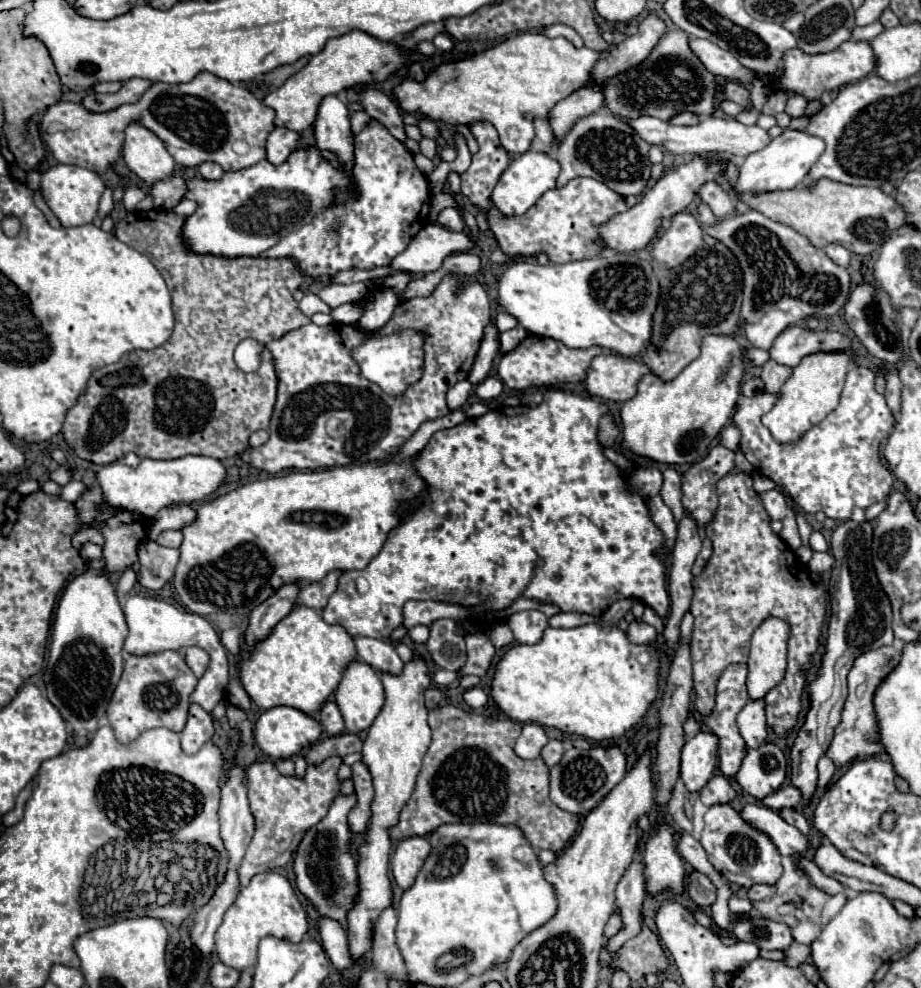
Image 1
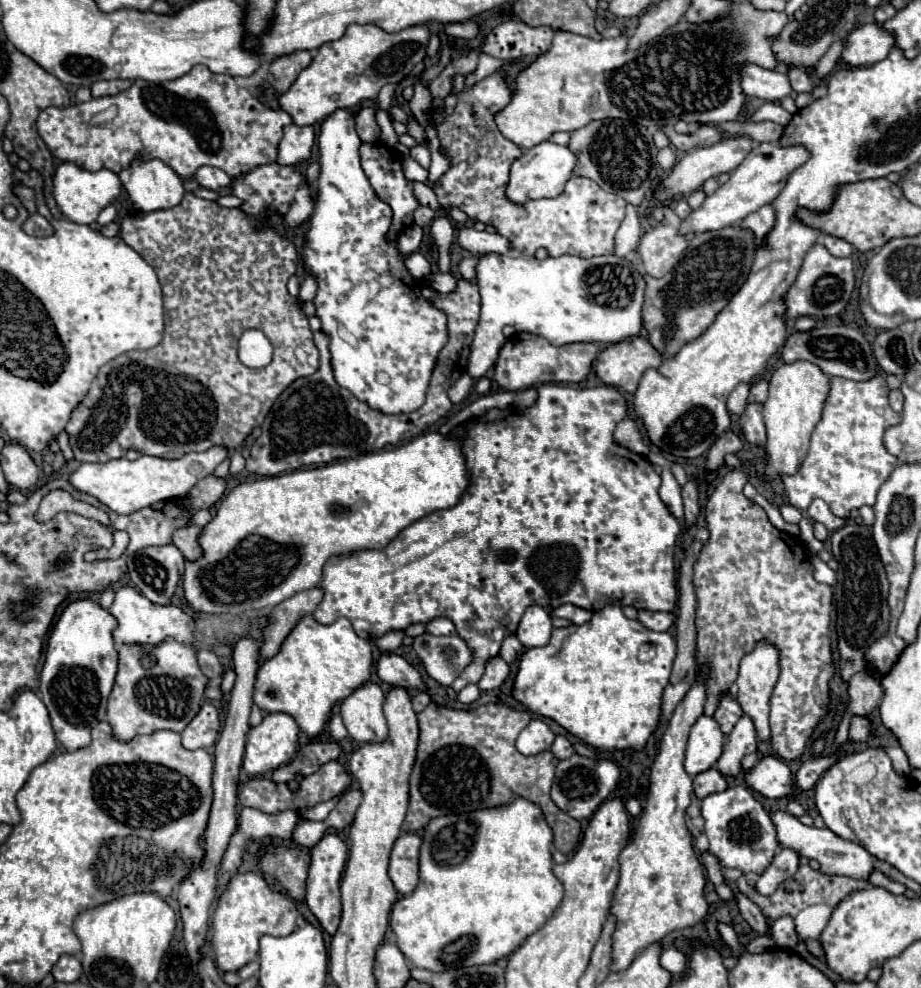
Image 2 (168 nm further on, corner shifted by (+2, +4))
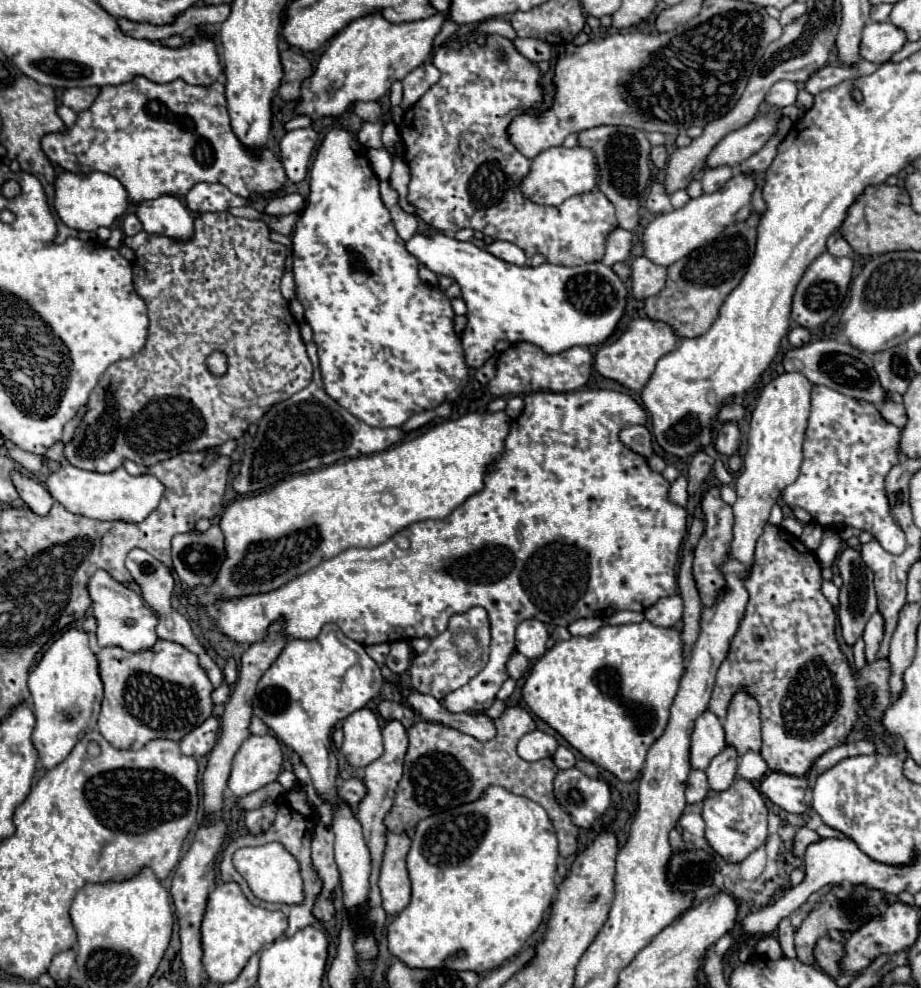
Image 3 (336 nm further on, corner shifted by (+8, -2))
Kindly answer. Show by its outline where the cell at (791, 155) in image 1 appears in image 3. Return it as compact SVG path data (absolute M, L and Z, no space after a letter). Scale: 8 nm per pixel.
M737 174L733 176L719 191L701 195L689 201L685 207L663 215L657 215L643 233L643 255L649 257L655 265L669 267L681 257L689 255L693 249L717 239L723 229L731 223L745 221L751 215L751 193L755 189L753 175Z

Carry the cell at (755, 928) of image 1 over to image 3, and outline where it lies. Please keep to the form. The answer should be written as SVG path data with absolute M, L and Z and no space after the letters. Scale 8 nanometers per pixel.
M783 919L777 927L777 935L779 935L779 943L781 943L781 949L785 953L785 957L795 957L795 947L793 947L793 935L795 935L795 929L791 925L789 919Z

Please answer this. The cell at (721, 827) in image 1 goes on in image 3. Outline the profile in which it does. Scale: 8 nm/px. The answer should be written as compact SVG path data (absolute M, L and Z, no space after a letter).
M737 777L729 789L713 793L703 801L703 819L707 825L705 829L707 841L721 857L725 857L731 863L741 863L757 847L765 845L767 807L759 789L743 777Z

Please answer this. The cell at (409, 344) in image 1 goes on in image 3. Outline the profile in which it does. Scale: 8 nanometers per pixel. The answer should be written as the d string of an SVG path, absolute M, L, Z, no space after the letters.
M331 129L325 135L309 173L311 193L307 197L307 207L301 213L301 219L297 221L293 231L293 273L295 273L295 285L297 285L297 299L305 309L305 321L313 329L313 341L319 351L319 365L321 365L325 393L329 393L329 397L333 397L343 409L347 409L351 415L355 415L357 419L365 421L371 427L401 427L415 413L431 411L443 403L455 401L461 395L463 387L469 383L469 367L465 365L461 337L455 333L455 327L453 327L455 313L451 309L451 301L441 289L429 287L419 279L419 269L417 269L419 261L405 249L405 241L397 235L389 209L385 207L379 195L379 179L371 171L371 165L365 153L367 149L361 147L361 143L343 129Z

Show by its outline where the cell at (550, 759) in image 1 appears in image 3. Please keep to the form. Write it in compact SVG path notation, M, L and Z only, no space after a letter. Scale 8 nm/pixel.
M559 747L553 755L553 761L559 765L559 769L571 769L575 765L575 755L567 747Z

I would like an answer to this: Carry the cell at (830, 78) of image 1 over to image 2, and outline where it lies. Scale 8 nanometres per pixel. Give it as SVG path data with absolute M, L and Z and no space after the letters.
M861 25L849 33L843 45L839 63L849 67L869 67L877 61L883 61L893 49L895 39L891 33L885 33L881 25Z

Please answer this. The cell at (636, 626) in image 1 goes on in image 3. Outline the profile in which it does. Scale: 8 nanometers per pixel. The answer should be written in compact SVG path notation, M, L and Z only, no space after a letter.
M673 595L673 597L665 597L661 601L657 601L655 605L651 605L649 609L645 609L645 617L659 627L675 627L679 623L683 615L683 601L681 595Z

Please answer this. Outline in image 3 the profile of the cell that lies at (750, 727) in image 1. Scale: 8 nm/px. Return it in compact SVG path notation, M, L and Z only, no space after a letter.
M725 747L707 767L707 779L709 787L713 791L723 791L727 789L737 775L737 753L733 747Z

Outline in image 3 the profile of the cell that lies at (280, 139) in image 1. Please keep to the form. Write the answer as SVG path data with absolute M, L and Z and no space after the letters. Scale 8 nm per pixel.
M295 129L281 139L281 163L293 183L301 183L307 177L317 139L313 129Z

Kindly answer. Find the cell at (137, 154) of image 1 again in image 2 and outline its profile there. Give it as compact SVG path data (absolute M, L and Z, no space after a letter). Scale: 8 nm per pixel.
M139 155L119 173L119 179L135 209L143 213L175 207L185 193L181 177L161 159L143 159Z

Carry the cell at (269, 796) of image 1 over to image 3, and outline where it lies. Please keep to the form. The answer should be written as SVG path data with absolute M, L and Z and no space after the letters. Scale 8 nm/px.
M351 777L351 779L339 783L339 797L345 799L353 809L359 805L359 801L365 795L367 795L367 787L365 787L363 779L359 779L359 777Z

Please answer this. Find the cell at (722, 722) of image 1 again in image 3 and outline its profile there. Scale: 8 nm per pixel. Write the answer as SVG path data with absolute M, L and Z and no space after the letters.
M750 750L739 759L737 767L739 777L745 777L749 781L759 781L767 775L767 771L769 767L759 752Z

